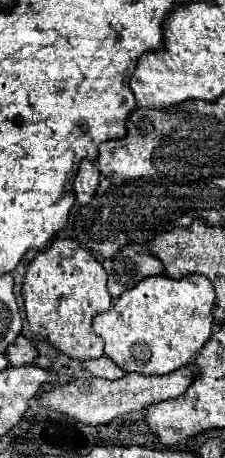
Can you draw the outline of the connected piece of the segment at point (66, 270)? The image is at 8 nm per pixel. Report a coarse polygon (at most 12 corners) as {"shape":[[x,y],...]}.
{"shape":[[54,240],[26,270],[30,330],[74,360],[104,354],[102,264]]}

